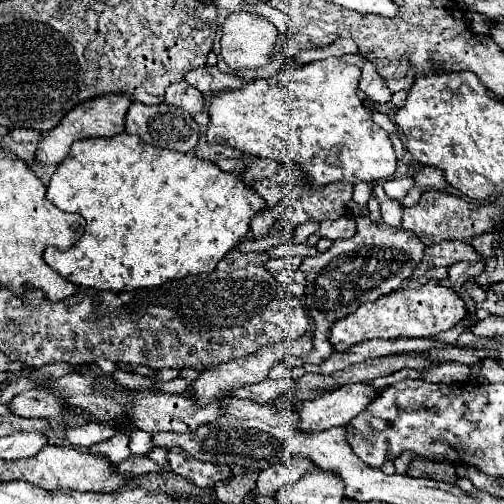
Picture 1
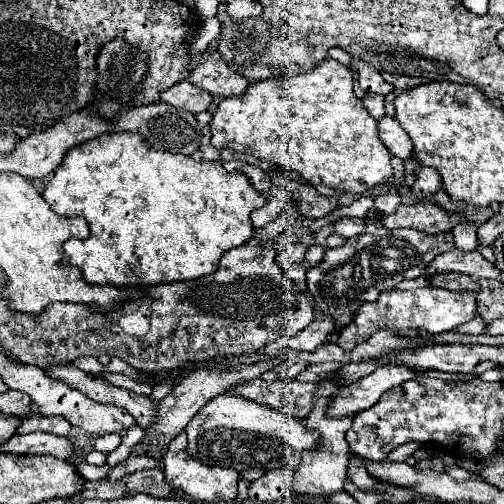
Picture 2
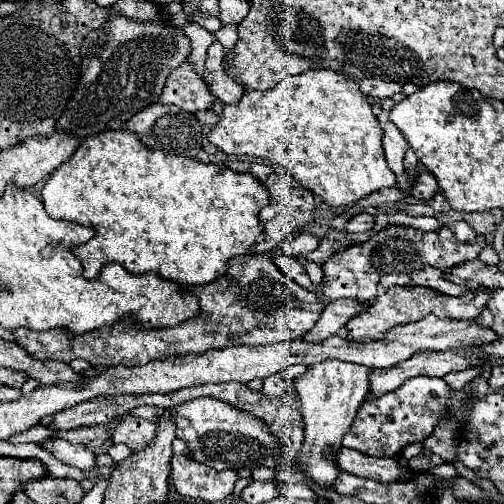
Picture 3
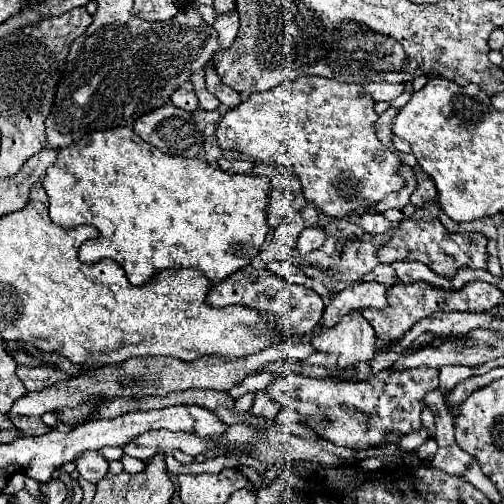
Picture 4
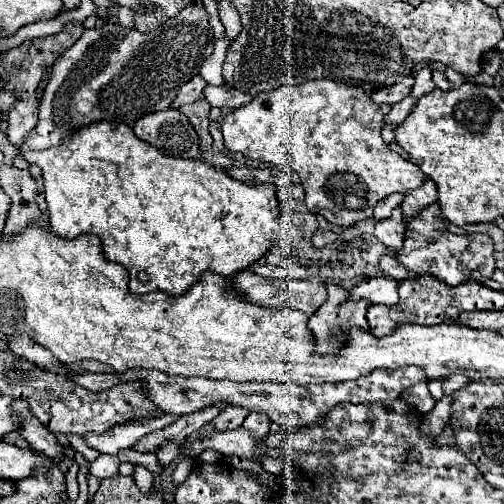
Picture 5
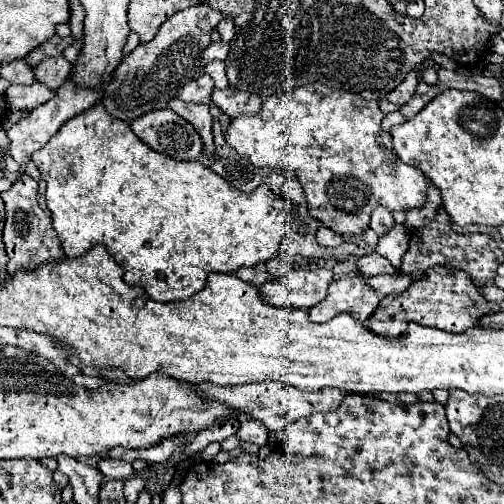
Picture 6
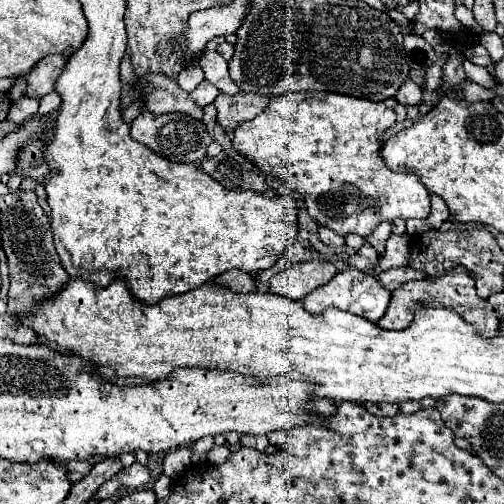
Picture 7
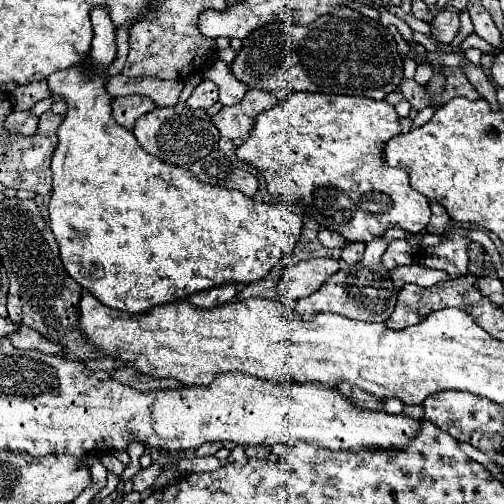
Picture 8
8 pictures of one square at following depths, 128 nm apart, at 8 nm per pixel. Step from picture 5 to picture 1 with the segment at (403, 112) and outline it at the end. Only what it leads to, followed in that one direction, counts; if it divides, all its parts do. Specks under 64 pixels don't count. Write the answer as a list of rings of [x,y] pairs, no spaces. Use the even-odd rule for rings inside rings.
[[[372,112],[372,118],[374,118],[374,122],[376,122],[380,128],[384,128],[386,132],[396,132],[396,126],[394,126],[394,122],[390,120],[388,114],[384,114],[384,112]]]

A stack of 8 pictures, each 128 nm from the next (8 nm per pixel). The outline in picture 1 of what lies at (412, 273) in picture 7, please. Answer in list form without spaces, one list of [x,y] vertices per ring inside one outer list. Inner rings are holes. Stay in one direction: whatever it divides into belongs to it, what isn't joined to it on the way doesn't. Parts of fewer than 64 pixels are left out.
[[[308,332],[304,338],[300,340],[294,340],[290,342],[288,346],[286,344],[274,344],[274,346],[264,346],[260,348],[260,352],[248,356],[248,358],[240,358],[240,360],[230,360],[228,364],[220,364],[220,368],[212,368],[212,370],[202,370],[200,378],[196,378],[190,386],[190,390],[194,392],[194,398],[198,400],[198,404],[208,404],[216,398],[220,398],[224,392],[232,390],[232,388],[240,388],[244,384],[254,384],[254,382],[262,382],[266,380],[270,368],[274,364],[278,364],[286,354],[294,354],[294,356],[304,356],[312,350],[312,334]]]

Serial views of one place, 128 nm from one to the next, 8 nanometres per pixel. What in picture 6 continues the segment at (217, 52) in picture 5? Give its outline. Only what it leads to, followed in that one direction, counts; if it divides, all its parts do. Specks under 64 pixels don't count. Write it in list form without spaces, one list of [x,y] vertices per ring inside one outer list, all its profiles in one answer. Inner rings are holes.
[[[218,60],[210,62],[210,64],[204,66],[204,72],[214,80],[214,84],[216,84],[218,88],[226,88],[226,86],[228,86],[228,78],[226,78],[226,70],[224,70],[224,62],[218,62]]]

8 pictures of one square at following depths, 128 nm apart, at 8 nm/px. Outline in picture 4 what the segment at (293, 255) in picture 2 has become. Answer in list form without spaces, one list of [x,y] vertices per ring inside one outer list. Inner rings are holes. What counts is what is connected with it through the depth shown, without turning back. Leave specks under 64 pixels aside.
[[[308,228],[300,234],[300,240],[298,240],[298,250],[300,252],[310,252],[310,250],[316,250],[324,244],[324,232],[320,228]]]

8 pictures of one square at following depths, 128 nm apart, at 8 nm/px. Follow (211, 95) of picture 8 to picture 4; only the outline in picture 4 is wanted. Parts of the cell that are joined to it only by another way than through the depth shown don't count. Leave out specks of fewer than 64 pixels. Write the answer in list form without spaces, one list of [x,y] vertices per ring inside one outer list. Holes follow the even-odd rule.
[[[190,82],[182,84],[182,86],[170,96],[170,102],[172,102],[174,106],[182,108],[182,110],[188,110],[188,112],[194,112],[194,110],[198,108],[198,98],[196,98]]]

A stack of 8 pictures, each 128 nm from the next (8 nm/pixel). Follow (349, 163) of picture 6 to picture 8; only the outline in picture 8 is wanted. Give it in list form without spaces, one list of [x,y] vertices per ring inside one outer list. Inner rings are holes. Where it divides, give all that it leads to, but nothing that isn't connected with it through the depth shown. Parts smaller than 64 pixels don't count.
[[[292,92],[274,108],[256,116],[248,140],[236,148],[236,156],[266,174],[270,194],[286,196],[308,206],[308,212],[316,218],[316,222],[338,232],[348,242],[370,242],[374,236],[382,236],[390,226],[424,232],[430,220],[430,202],[426,196],[412,190],[408,172],[390,168],[382,160],[382,146],[396,134],[400,134],[398,114],[394,106],[384,100],[378,102],[364,100],[360,96]]]

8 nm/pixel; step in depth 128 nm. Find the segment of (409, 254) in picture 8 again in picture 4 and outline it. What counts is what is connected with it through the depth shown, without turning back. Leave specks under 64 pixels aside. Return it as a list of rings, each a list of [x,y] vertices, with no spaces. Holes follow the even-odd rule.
[[[364,212],[360,216],[360,226],[370,234],[382,234],[392,228],[392,224],[378,212]]]

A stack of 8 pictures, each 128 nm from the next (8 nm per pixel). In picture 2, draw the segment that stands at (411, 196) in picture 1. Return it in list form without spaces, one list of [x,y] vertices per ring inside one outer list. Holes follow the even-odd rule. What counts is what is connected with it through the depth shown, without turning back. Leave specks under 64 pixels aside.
[[[422,168],[416,176],[414,186],[410,188],[410,194],[416,196],[418,200],[426,200],[426,198],[434,196],[440,188],[442,188],[442,180],[440,180],[440,174],[436,172],[436,168]],[[380,194],[374,200],[374,210],[380,210],[382,214],[392,214],[402,204],[400,194]]]

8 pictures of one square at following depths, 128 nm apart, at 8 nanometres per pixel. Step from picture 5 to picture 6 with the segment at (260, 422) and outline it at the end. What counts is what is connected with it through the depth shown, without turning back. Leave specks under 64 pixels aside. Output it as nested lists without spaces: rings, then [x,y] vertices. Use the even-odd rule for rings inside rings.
[[[244,418],[242,420],[242,426],[236,432],[236,436],[242,442],[250,442],[250,444],[256,444],[256,446],[264,446],[266,440],[268,440],[268,428],[264,424],[260,424],[258,420]]]

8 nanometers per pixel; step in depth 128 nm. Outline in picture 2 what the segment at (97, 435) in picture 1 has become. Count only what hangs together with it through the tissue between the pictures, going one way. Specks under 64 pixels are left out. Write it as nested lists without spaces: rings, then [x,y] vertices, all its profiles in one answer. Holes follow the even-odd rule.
[[[104,434],[104,436],[94,438],[94,450],[100,450],[104,454],[116,450],[118,444],[120,444],[120,436],[118,434]]]

